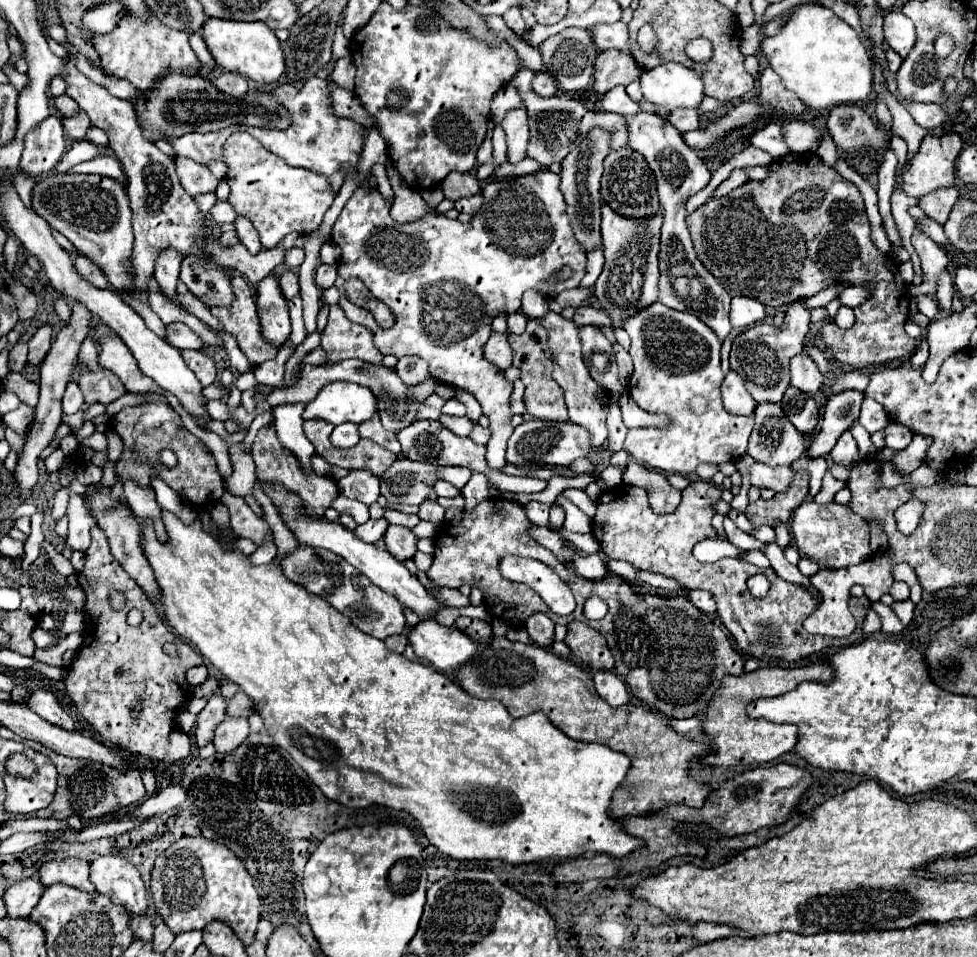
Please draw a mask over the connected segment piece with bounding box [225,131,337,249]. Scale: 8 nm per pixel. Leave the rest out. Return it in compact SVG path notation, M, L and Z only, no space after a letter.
M237 131L227 139L225 163L229 167L225 179L231 185L229 203L233 205L237 215L251 219L261 235L265 249L275 247L285 235L293 231L305 235L317 231L323 223L325 211L331 207L337 195L325 175L289 167L283 159L267 151L255 137L245 131Z

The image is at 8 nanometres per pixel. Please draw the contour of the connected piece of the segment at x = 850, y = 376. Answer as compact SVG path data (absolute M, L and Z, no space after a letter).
M851 371L851 373L843 373L839 377L839 381L833 385L833 391L835 393L841 393L841 391L847 391L847 389L855 389L855 391L865 391L869 383L869 377L859 373L859 371Z

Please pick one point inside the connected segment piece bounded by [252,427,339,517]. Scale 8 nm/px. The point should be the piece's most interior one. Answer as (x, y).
(275, 464)

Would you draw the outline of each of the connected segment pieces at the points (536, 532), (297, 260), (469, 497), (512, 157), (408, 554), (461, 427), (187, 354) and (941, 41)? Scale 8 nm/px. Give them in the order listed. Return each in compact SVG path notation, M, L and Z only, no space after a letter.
M531 525L531 527L529 527L529 537L535 539L539 545L547 547L549 551L553 551L553 553L557 555L559 561L563 561L563 563L571 563L571 553L563 549L563 539L559 537L559 531L551 531L549 527Z
M295 247L295 249L289 249L287 251L287 255L285 255L285 265L287 267L299 267L301 263L303 263L303 249L299 249L299 247Z
M473 473L467 485L461 489L463 499L465 499L465 511L473 511L481 501L489 499L489 485L487 477L483 473Z
M513 109L501 121L501 127L507 133L507 159L509 163L519 163L525 159L527 143L529 143L529 127L527 127L527 111Z
M389 525L389 529L385 531L383 535L385 539L385 545L387 545L387 551L395 557L395 559L401 559L401 561L407 561L415 555L417 551L417 537L415 533L409 529L409 527L403 527L403 525Z
M441 415L439 421L449 429L453 431L455 435L459 437L469 437L469 433L473 431L475 423L469 419L469 417L451 417L451 415Z
M181 349L181 357L187 363L187 367L197 375L203 387L211 385L217 379L217 367L211 361L211 357L203 355L201 351L193 351L193 349Z
M949 33L937 35L937 39L935 39L935 55L937 57L947 57L953 51L953 47L955 47L955 43Z

